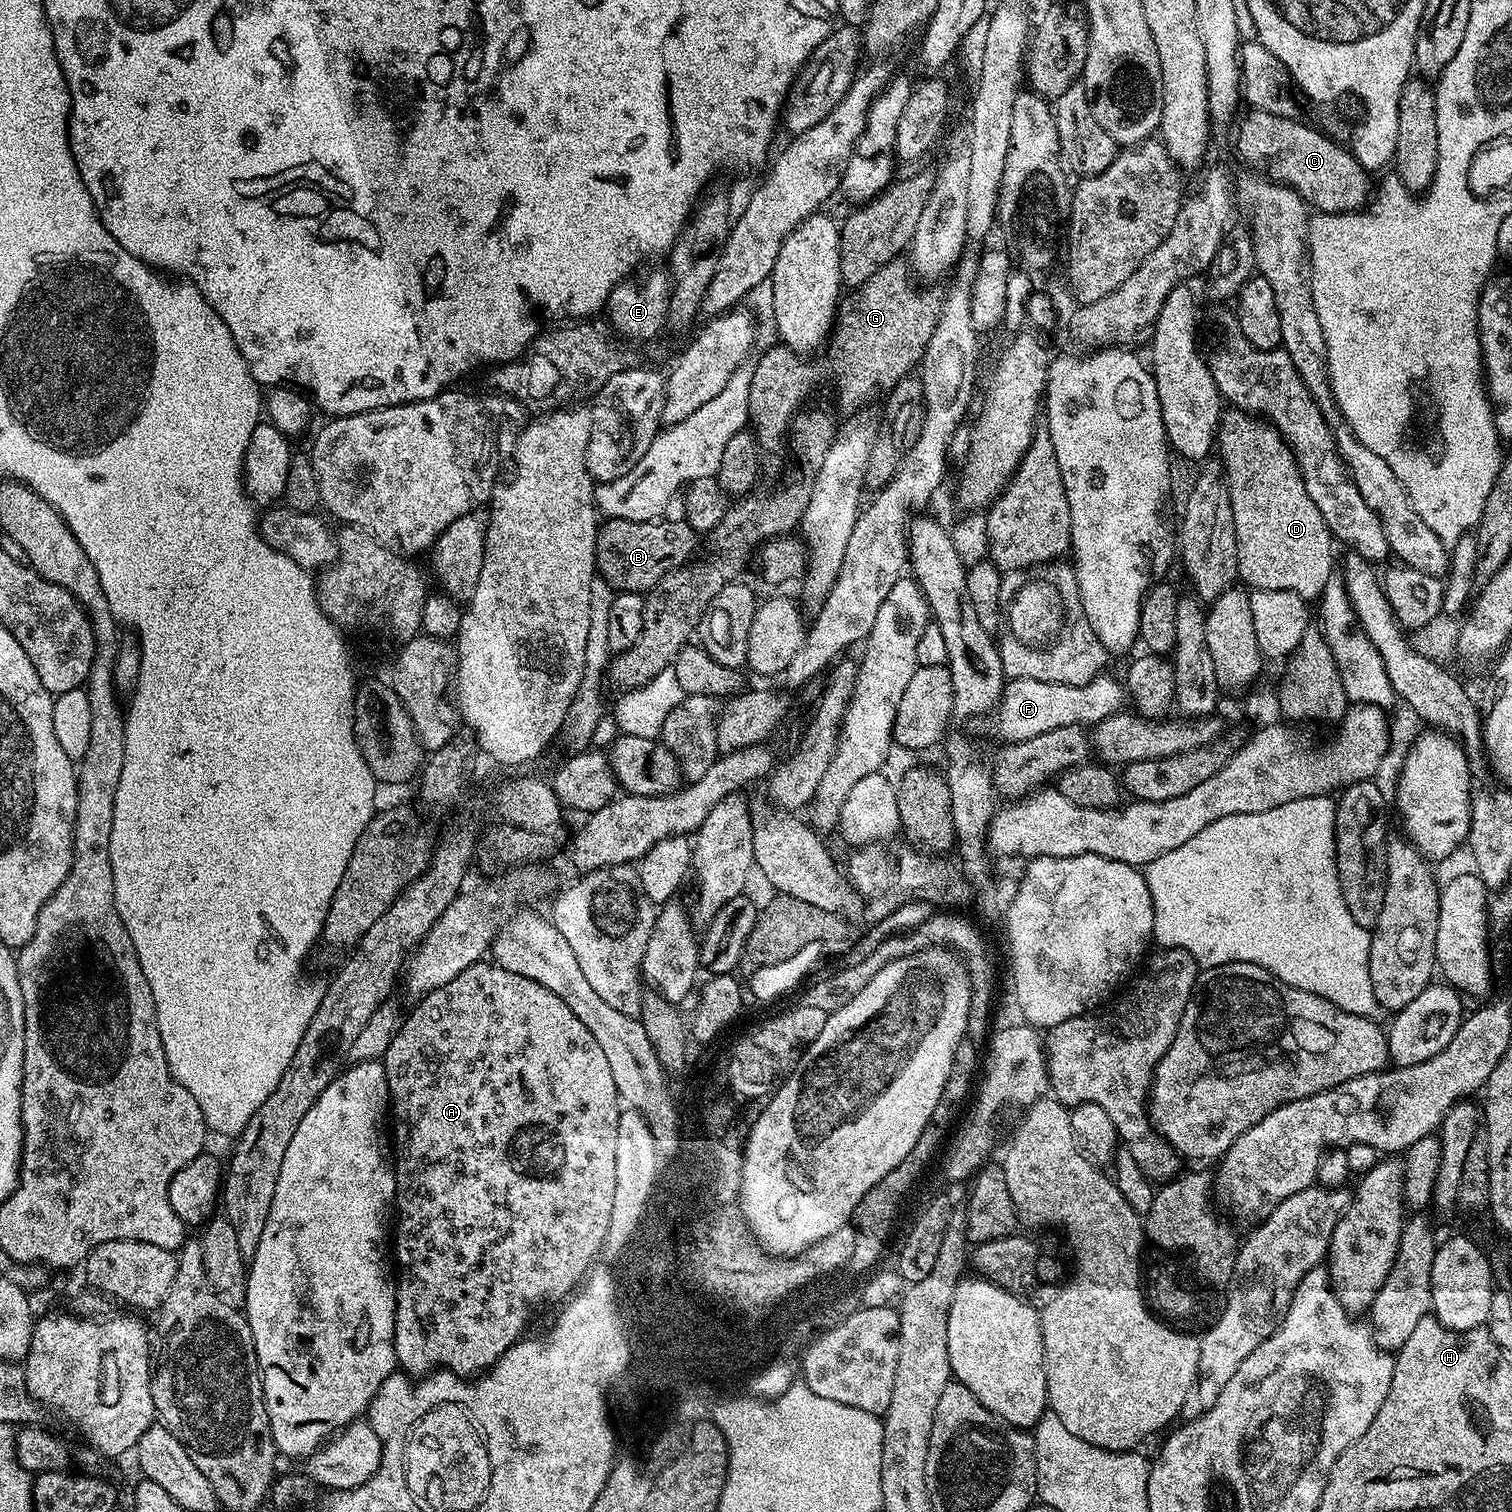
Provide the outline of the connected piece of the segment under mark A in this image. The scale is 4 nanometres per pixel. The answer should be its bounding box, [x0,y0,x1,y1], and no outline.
[382,962,622,1378]

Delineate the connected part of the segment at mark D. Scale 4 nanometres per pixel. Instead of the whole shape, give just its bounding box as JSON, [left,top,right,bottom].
[1218,411,1334,602]

